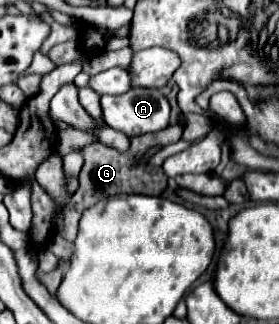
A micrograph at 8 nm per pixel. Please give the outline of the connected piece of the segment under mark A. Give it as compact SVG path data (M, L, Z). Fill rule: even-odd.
M133 87L123 95L101 95L101 109L103 109L103 121L109 127L127 133L129 137L157 133L159 129L165 129L169 125L169 113L171 113L167 97L159 89L143 89L143 87Z

